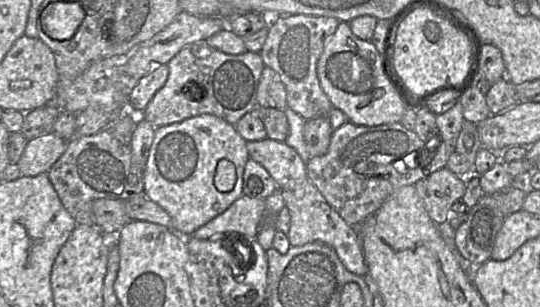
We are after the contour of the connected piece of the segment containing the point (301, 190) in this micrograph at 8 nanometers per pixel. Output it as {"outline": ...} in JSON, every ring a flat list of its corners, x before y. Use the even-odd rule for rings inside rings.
{"outline":[[305,180,294,189,282,191,285,206,290,213,290,228,287,236,291,246,302,246,315,241,326,244,335,250,348,271,366,277,368,270,359,233,328,204,313,183]]}

